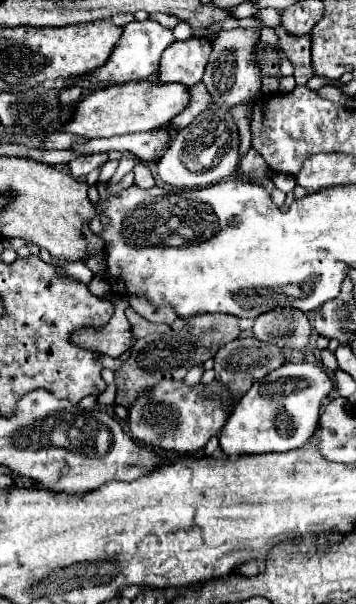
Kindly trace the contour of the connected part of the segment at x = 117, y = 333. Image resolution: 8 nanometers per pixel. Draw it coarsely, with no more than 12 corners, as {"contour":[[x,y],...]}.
{"contour":[[129,298],[111,300],[115,314],[101,330],[73,338],[107,356],[129,350],[133,328],[125,318]]}

